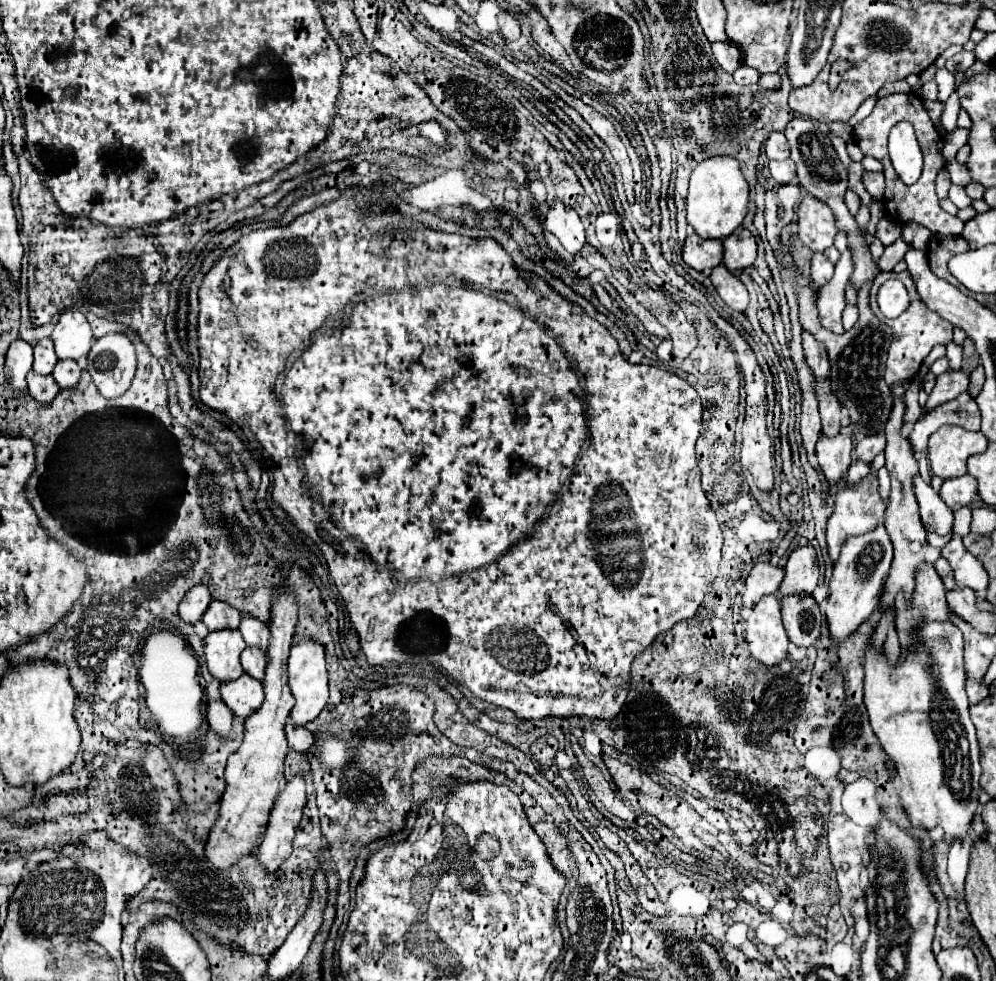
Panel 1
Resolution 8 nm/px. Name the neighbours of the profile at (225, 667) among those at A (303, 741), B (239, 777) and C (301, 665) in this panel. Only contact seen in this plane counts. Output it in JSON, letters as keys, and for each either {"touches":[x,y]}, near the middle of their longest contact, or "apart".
{"A":"apart","B":{"touches":[242,637]},"C":"apart"}

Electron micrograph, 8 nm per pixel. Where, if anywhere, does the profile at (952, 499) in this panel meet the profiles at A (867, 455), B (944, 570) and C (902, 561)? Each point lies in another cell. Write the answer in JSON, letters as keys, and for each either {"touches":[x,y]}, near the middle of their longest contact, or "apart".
{"A":"apart","B":"apart","C":"apart"}

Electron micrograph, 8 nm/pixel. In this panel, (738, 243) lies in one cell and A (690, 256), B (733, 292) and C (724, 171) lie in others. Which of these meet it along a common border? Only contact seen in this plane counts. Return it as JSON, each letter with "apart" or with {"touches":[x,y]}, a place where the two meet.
{"A":{"touches":[722,251]},"B":{"touches":[729,269]},"C":{"touches":[732,232]}}

